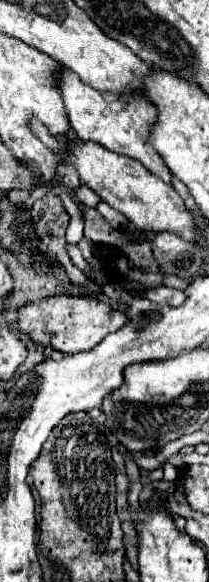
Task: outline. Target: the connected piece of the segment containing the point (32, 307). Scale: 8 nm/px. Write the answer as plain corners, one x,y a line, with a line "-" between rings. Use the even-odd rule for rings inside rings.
52,296
44,300
36,300
18,310
20,316
20,330
30,334
30,338
42,346
52,346
56,352
74,354
84,352
100,344
106,334
116,332
128,320
124,312
104,304
96,298
80,298
80,296

